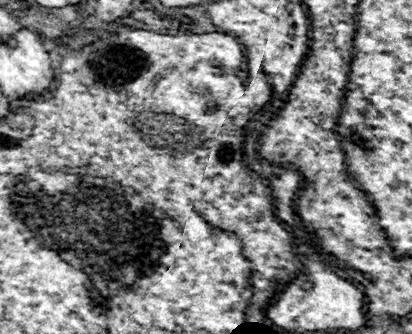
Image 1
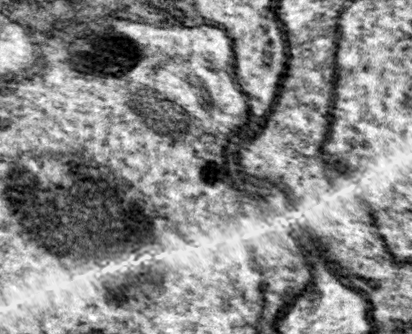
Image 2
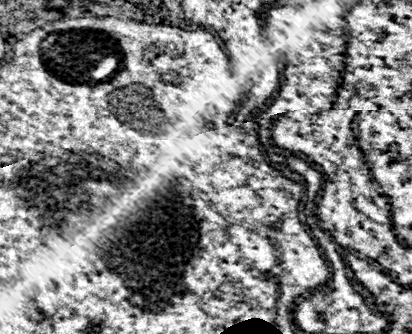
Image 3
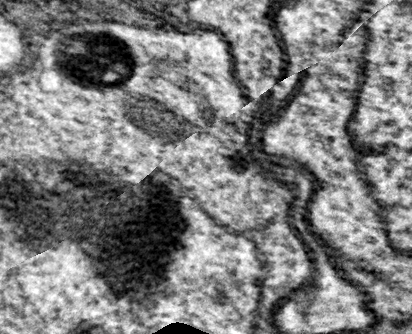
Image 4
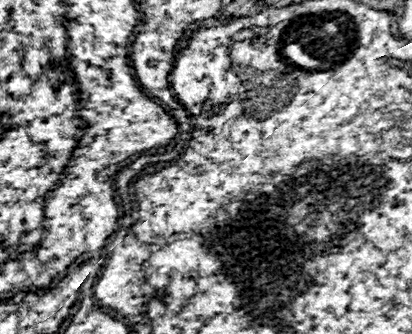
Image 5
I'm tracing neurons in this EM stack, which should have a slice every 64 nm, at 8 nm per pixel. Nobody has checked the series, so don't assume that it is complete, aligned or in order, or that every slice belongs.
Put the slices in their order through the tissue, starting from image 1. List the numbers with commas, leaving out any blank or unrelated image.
1, 2, 4, 3, 5

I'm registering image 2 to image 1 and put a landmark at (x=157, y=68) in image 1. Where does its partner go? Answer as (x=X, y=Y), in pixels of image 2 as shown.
(x=155, y=59)

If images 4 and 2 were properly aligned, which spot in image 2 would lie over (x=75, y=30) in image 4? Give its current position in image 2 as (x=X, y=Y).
(x=78, y=28)

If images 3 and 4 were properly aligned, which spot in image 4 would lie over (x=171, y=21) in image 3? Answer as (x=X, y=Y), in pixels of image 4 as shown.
(x=173, y=25)

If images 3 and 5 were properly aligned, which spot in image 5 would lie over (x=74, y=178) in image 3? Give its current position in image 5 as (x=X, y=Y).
(x=335, y=182)

